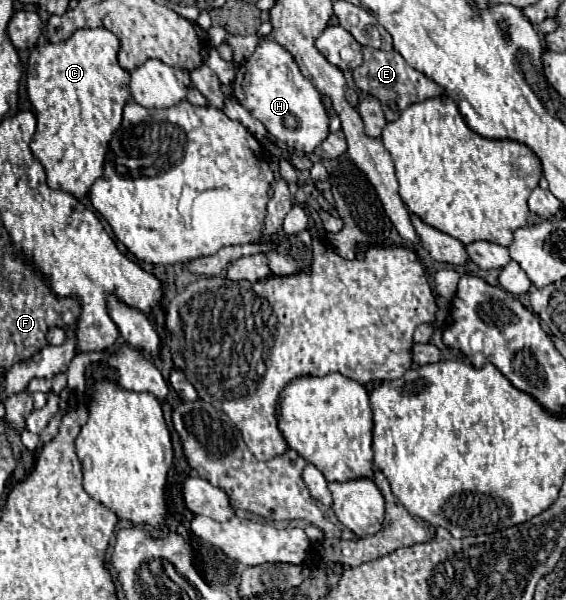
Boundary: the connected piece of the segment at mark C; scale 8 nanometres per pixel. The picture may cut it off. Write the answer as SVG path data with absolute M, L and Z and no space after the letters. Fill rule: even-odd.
M105 27L77 29L67 41L47 43L29 55L27 63L27 93L35 109L37 131L31 141L33 155L41 161L51 189L67 191L75 197L89 193L99 175L103 175L103 159L113 133L121 127L123 105L129 99L129 73L117 63L119 39Z

